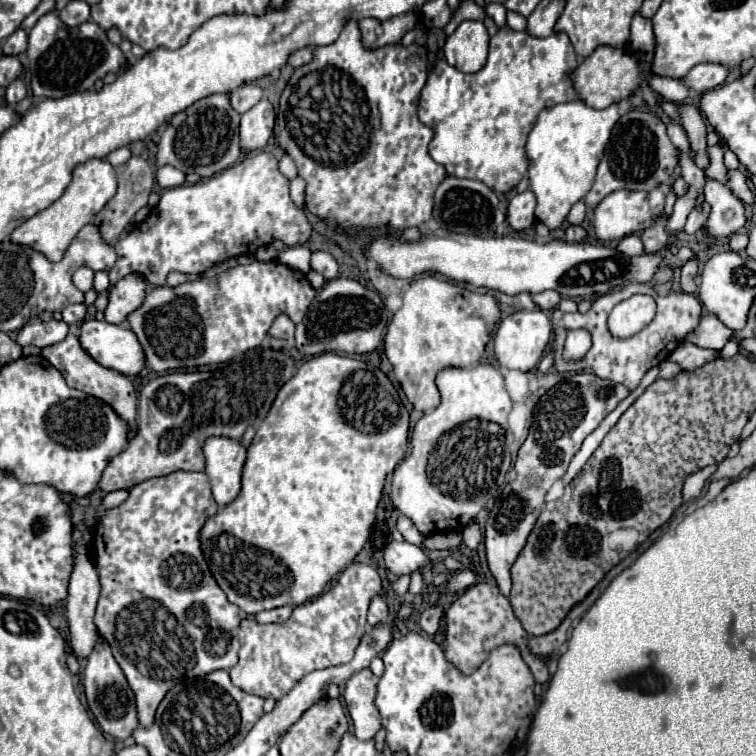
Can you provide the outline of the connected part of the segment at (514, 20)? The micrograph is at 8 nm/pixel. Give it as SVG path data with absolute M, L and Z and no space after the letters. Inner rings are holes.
M509 11L509 13L507 13L507 25L513 27L515 31L525 31L525 29L527 29L527 19L525 19L521 13Z

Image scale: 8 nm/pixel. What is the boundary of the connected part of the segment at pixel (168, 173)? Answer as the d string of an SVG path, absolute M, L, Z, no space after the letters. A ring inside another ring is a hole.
M163 165L163 167L157 169L157 183L159 183L159 187L163 187L163 189L179 187L179 185L185 183L185 173L183 173L183 171L177 171L175 167Z

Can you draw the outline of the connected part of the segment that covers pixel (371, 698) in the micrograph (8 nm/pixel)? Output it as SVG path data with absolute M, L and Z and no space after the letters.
M363 669L347 681L347 687L343 693L349 715L353 719L355 735L363 741L373 739L375 733L381 729L381 715L375 705L377 683L379 683L379 677L375 677L371 669Z

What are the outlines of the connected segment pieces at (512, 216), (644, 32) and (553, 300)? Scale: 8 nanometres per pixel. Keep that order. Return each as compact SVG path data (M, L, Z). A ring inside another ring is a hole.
M527 189L525 193L519 193L509 201L507 221L517 231L533 227L533 223L535 223L535 213L533 211L535 211L535 195Z
M637 13L631 21L631 49L633 51L653 51L655 49L655 35L651 19Z
M548 290L535 294L533 296L534 303L541 309L556 308L561 303L561 295L557 291Z

